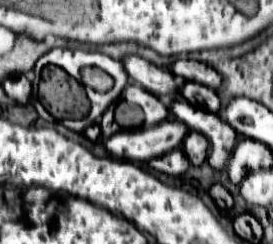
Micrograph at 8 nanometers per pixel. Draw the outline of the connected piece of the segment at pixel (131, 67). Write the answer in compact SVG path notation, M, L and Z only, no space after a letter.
M125 55L121 59L127 75L139 83L141 87L145 87L147 91L151 91L153 95L173 95L179 89L179 83L175 83L175 75L169 73L167 69L155 67L153 63L137 57L137 55Z

